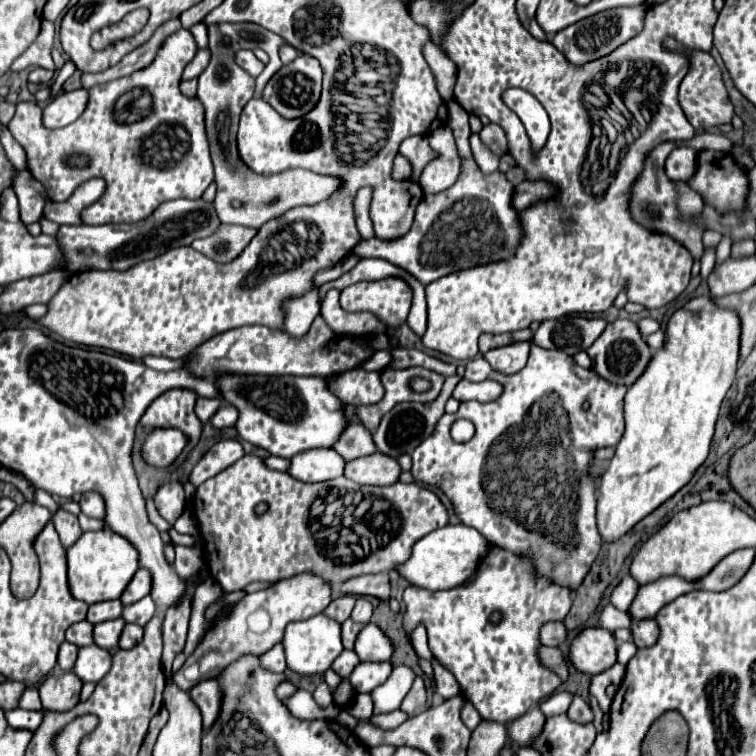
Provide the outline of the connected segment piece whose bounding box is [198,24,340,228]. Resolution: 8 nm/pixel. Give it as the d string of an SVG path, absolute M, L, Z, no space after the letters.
M212 24L208 28L212 30L214 36L218 36L218 30L220 30L222 38L218 38L216 44L208 44L208 48L212 50L212 60L208 68L202 72L202 76L198 78L198 100L204 106L206 138L210 144L210 156L212 156L214 174L216 174L214 182L218 188L214 208L216 208L220 222L260 228L264 222L282 216L290 208L304 206L304 204L318 204L326 200L326 196L332 196L332 192L340 184L338 178L322 176L322 174L302 170L302 168L292 168L280 174L262 176L262 174L252 172L238 156L238 148L236 148L238 118L240 118L242 108L254 98L256 80L252 84L250 76L248 76L248 82L246 78L236 78L234 52L242 48L250 48L250 50L262 48L268 54L278 54L278 48L284 44L284 40L278 34L258 24Z

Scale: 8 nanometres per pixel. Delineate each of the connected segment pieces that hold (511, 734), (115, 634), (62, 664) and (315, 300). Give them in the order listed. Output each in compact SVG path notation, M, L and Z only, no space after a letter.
M530 708L520 718L508 722L508 738L518 746L528 746L532 742L532 738L538 736L544 722L546 722L546 718L542 716L540 708Z
M122 618L96 624L96 626L94 626L94 644L96 644L96 646L102 646L104 650L114 650L114 648L118 648L118 638L120 638L120 632L122 632L124 624L126 624L126 622L124 622Z
M64 642L60 646L60 652L58 652L58 668L62 672L68 672L74 668L74 662L76 662L76 656L78 656L78 646L70 644L70 642Z
M318 288L308 290L302 296L292 296L282 304L284 328L295 338L301 338L308 332L314 318L320 314L320 296Z

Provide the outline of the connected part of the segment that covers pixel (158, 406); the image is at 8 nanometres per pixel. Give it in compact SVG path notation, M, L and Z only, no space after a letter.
M182 388L168 390L148 406L140 424L150 428L160 428L160 426L180 428L190 440L190 450L192 450L202 434L202 422L194 414L194 402L196 402L196 394L190 390L182 390Z

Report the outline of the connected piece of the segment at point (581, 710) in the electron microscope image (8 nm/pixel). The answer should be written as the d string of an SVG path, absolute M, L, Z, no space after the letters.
M574 696L572 704L570 704L570 710L568 710L568 718L572 722L578 722L578 724L588 724L588 722L594 720L594 714L592 714L586 700L582 700L580 696Z

